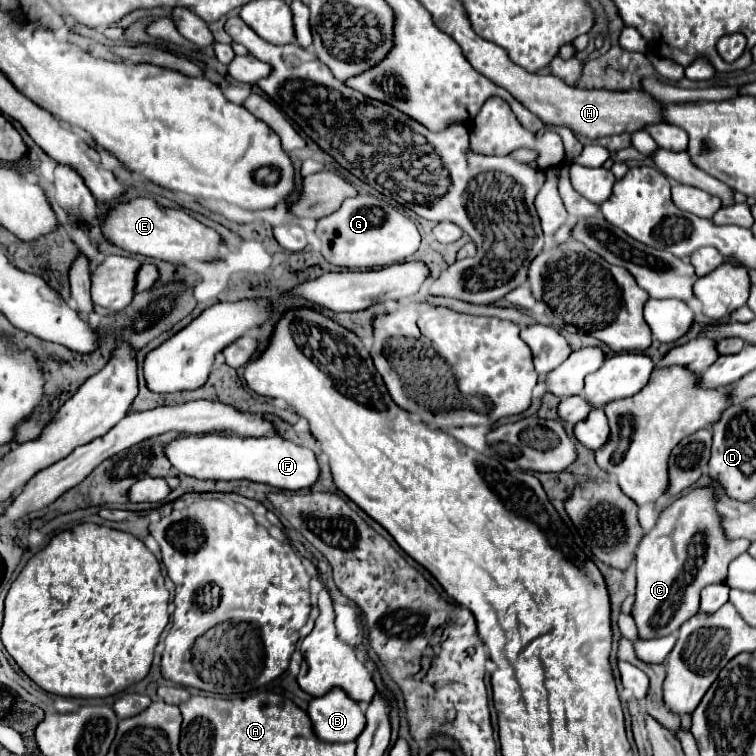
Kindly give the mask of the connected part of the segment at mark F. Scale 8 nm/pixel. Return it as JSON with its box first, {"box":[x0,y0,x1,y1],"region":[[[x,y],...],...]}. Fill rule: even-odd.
{"box":[168,434,318,490],"region":[[[194,434],[178,438],[168,446],[168,460],[176,470],[194,478],[252,480],[284,490],[302,490],[318,480],[318,462],[312,450],[292,444],[280,436],[240,438],[230,434]]]}

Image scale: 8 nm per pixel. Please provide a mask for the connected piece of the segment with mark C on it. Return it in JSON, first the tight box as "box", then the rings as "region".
{"box":[632,486,748,638],"region":[[[714,486],[694,488],[662,510],[656,526],[642,536],[636,552],[638,584],[632,610],[640,638],[660,638],[676,632],[698,612],[700,590],[708,584],[726,582],[728,564],[748,550],[748,540],[732,540],[724,534],[716,502]]]}

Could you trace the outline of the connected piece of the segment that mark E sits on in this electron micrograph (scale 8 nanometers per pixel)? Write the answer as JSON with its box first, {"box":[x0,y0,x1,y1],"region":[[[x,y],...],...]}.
{"box":[96,198,224,264],"region":[[[136,198],[130,202],[120,202],[108,212],[106,220],[102,220],[96,226],[106,234],[106,238],[112,244],[132,254],[158,258],[170,264],[186,264],[190,260],[218,262],[220,260],[218,248],[224,244],[224,238],[216,230],[204,226],[196,218],[188,216],[184,210],[162,208],[152,198]]]}

